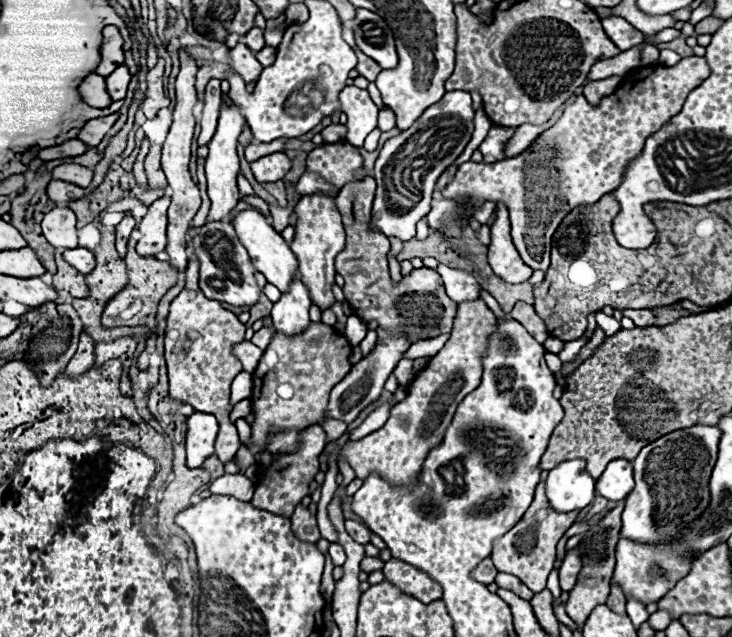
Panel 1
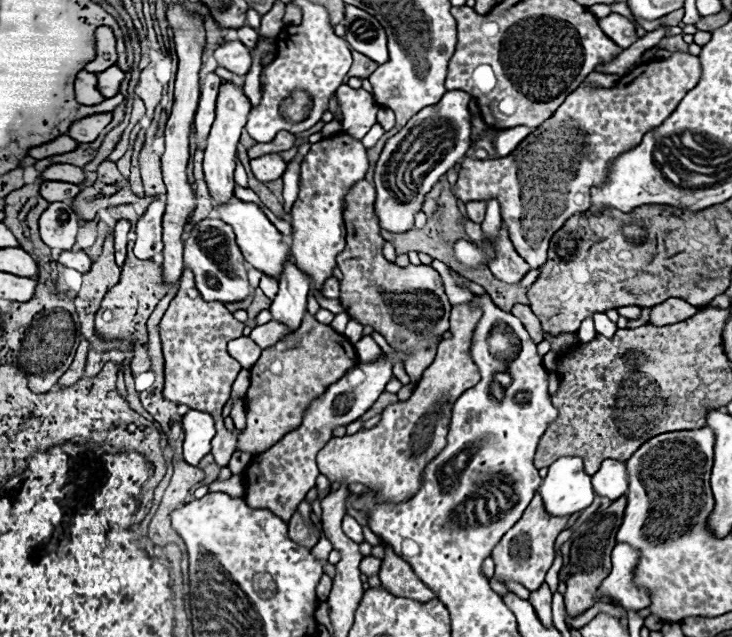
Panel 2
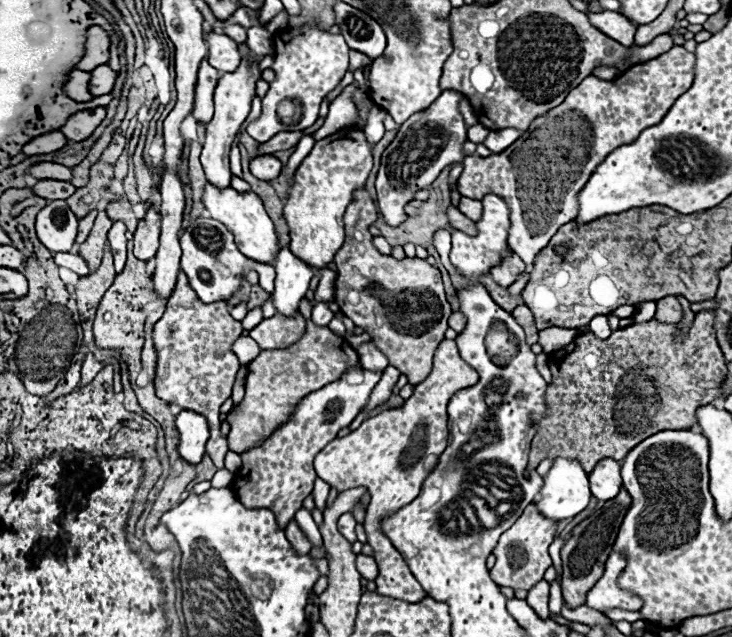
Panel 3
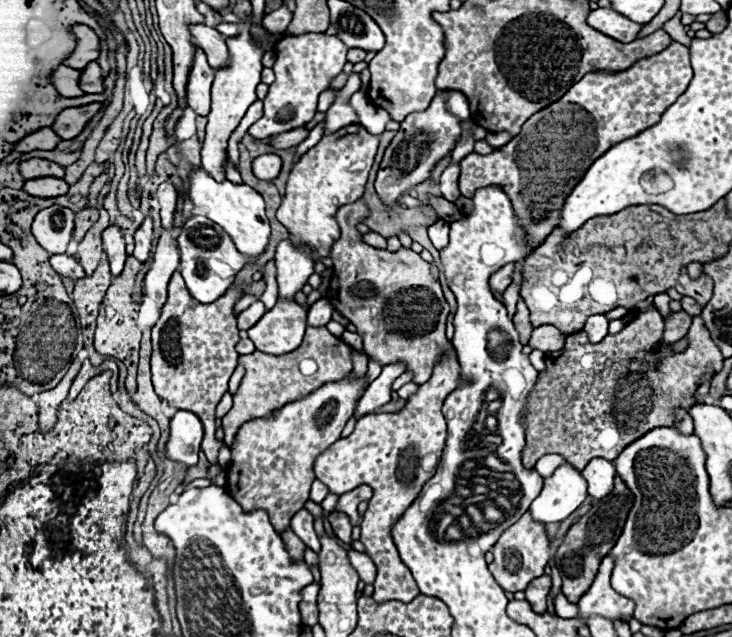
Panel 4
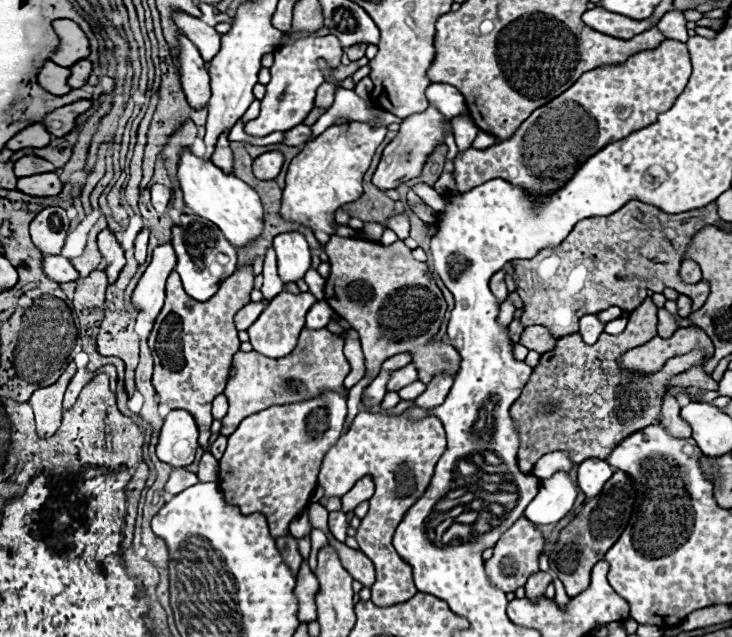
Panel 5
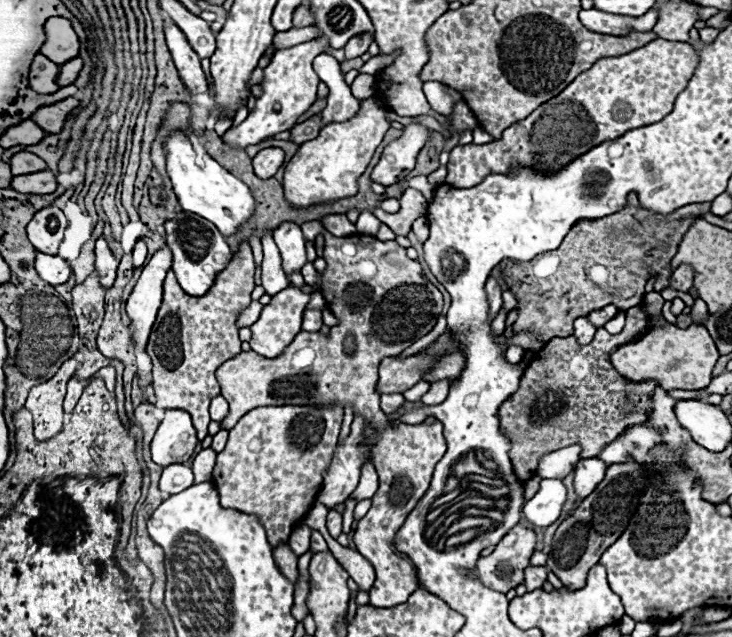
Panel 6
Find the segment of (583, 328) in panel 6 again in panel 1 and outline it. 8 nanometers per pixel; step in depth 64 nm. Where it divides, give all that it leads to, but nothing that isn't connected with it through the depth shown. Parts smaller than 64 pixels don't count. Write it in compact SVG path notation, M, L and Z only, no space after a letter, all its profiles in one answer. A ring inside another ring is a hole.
M598 312L598 314L596 314L596 322L598 322L598 326L606 332L606 336L612 336L614 332L618 332L618 328L622 328L620 322L618 322L614 316L608 316L608 314L604 314L604 312Z

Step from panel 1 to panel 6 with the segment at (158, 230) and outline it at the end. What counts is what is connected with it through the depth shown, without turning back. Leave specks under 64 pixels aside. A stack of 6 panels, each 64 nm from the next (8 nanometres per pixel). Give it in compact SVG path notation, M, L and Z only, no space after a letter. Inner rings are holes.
M142 238L136 242L132 256L134 256L134 268L144 266L144 260L146 260L146 242Z

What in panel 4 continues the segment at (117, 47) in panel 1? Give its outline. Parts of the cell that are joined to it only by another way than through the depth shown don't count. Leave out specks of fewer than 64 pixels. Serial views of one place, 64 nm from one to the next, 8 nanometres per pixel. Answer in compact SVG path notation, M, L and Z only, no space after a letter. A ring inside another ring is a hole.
M84 24L74 26L72 32L78 38L78 44L74 54L68 60L64 60L64 64L70 64L70 68L84 70L90 62L96 62L100 58L100 38L92 28Z

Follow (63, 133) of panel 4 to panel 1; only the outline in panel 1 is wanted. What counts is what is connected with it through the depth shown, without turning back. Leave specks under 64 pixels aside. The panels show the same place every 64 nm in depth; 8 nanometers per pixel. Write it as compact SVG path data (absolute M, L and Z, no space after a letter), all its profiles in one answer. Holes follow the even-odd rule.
M110 114L110 116L102 116L102 118L94 118L88 120L84 124L84 128L78 134L78 140L86 142L88 146L98 146L110 132L110 128L114 126L114 122L120 118L120 114Z

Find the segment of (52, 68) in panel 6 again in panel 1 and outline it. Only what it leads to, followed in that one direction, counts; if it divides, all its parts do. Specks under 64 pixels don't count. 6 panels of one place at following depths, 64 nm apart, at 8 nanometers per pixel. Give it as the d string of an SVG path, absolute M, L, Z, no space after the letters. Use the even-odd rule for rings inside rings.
M90 74L88 78L84 78L84 82L80 84L78 90L80 90L84 102L94 108L108 108L112 104L112 98L106 92L106 82L98 74Z

